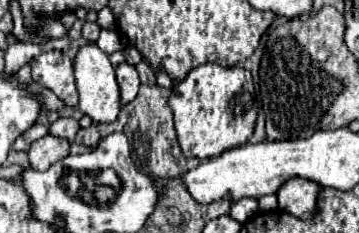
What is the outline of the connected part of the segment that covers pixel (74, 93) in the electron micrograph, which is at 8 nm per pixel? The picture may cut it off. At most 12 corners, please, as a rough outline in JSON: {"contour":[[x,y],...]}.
{"contour":[[52,49],[30,61],[32,79],[78,103],[72,61]]}

